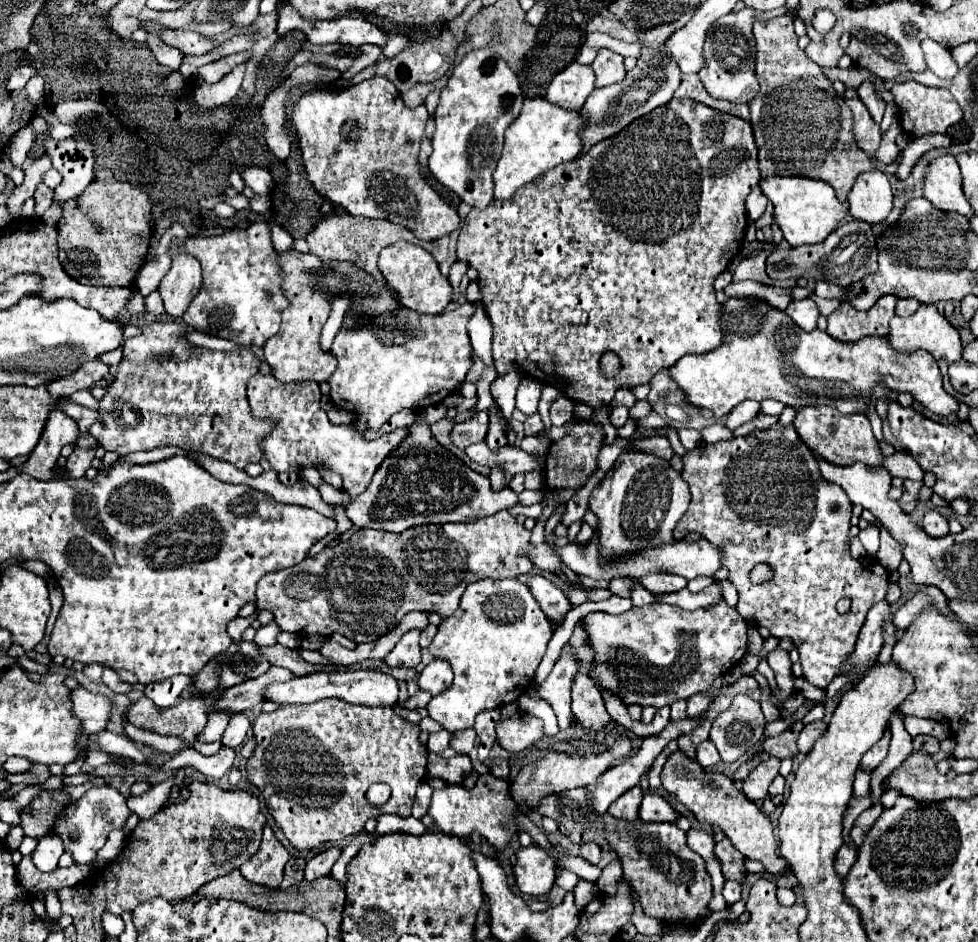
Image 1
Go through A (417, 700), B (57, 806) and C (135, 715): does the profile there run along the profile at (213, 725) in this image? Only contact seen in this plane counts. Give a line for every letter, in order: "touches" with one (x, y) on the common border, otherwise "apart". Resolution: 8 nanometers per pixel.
A: apart
B: apart
C: touches (204, 726)

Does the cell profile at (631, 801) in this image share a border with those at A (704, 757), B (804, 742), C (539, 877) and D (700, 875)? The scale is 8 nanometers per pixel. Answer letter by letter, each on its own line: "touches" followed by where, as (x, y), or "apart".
A: apart
B: apart
C: apart
D: touches (620, 818)

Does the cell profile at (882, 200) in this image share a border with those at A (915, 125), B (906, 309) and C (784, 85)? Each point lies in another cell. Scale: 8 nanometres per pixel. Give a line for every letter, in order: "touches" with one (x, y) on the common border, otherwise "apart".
A: apart
B: apart
C: touches (855, 179)

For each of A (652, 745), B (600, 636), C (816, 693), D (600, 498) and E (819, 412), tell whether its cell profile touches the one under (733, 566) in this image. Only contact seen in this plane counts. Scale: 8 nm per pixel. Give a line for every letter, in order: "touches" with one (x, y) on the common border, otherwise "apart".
A: apart
B: touches (740, 616)
C: touches (812, 684)
D: touches (688, 504)
E: touches (802, 439)

